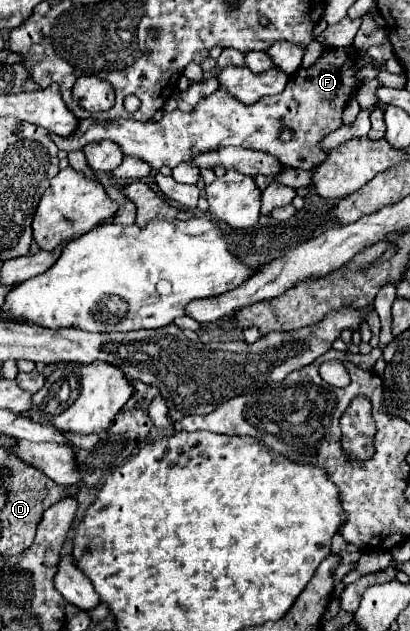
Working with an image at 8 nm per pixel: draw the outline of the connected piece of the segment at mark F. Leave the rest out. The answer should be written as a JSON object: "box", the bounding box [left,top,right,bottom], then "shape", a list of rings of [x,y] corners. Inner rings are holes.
{"box":[53,47,359,169],"shape":[[[347,47],[347,49],[325,49],[321,53],[321,57],[315,61],[315,65],[311,65],[309,69],[299,69],[297,73],[293,73],[289,77],[287,89],[279,95],[271,95],[271,97],[263,97],[259,99],[255,105],[243,105],[241,101],[237,101],[231,93],[227,93],[225,89],[217,89],[213,95],[207,95],[205,99],[201,99],[193,111],[189,113],[181,113],[179,109],[165,113],[161,121],[157,123],[143,123],[143,121],[135,121],[135,119],[113,119],[113,121],[93,121],[91,119],[83,119],[77,127],[77,131],[71,137],[53,137],[57,147],[63,151],[79,151],[85,145],[93,143],[93,141],[103,141],[103,139],[111,139],[115,141],[125,155],[135,155],[147,163],[151,163],[153,169],[161,169],[163,165],[169,165],[171,169],[177,167],[179,163],[185,163],[189,159],[195,159],[199,153],[207,153],[207,151],[217,151],[219,147],[229,147],[229,145],[239,145],[239,147],[247,147],[247,149],[257,149],[269,155],[275,155],[285,167],[293,167],[293,169],[315,169],[319,167],[325,159],[327,159],[327,151],[321,147],[321,139],[333,131],[337,131],[341,127],[341,113],[345,109],[345,101],[349,101],[355,95],[355,89],[359,85],[357,79],[357,63],[359,53],[355,53],[355,47]],[[281,129],[291,129],[293,131],[293,139],[291,143],[281,143],[279,133]]]}

